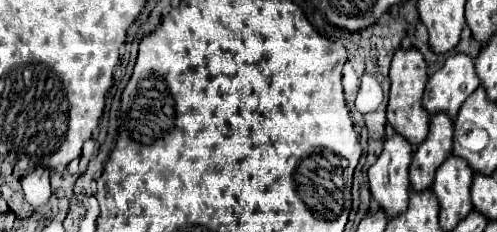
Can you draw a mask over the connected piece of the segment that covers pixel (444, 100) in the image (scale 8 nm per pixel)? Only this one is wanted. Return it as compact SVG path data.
M464 52L454 54L430 76L424 92L424 108L430 114L446 112L450 118L456 118L464 100L478 86L480 82L474 70L474 60Z

